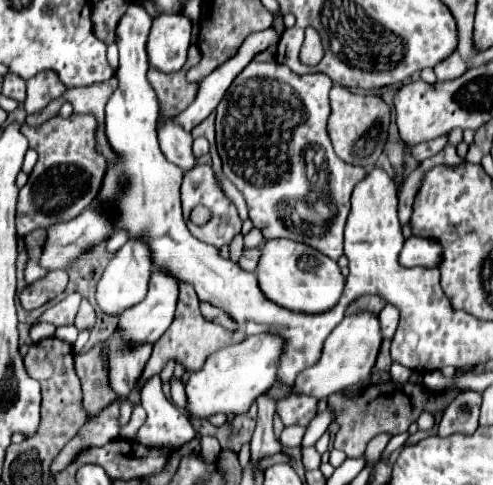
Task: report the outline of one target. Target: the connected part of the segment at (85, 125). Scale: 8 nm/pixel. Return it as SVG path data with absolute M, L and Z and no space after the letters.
M73 114L71 118L51 118L43 122L37 128L31 128L23 124L21 132L29 134L29 146L37 150L39 160L29 174L29 182L19 192L19 204L17 204L17 234L25 236L37 228L55 226L55 222L69 222L71 218L79 216L97 196L99 186L103 184L103 172L107 172L107 160L95 152L95 128L97 120L89 114Z

